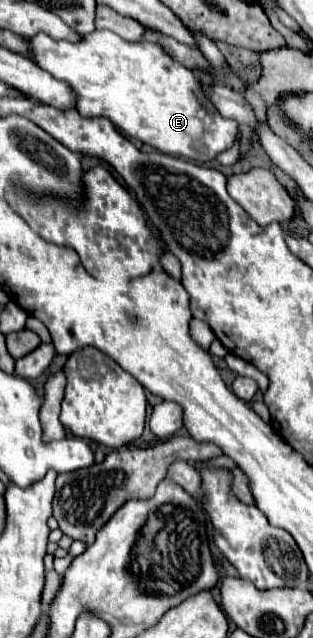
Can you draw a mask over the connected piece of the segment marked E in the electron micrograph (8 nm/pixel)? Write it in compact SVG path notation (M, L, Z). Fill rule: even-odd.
M94 30L78 42L54 40L46 34L24 40L34 64L74 90L82 118L108 118L126 136L192 162L214 160L236 140L238 122L222 118L204 98L194 74L164 54L160 46L128 42L110 30Z

